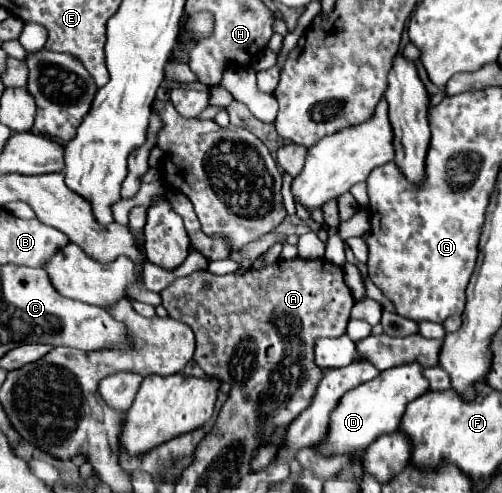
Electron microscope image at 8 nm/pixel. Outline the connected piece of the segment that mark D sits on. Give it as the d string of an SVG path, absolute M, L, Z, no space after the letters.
M409 363L379 373L375 379L343 395L337 409L331 413L331 427L321 447L325 447L325 451L341 451L341 453L369 447L377 437L397 431L405 407L427 391L429 391L429 381L425 379L423 367L419 363Z

